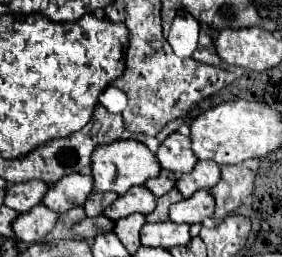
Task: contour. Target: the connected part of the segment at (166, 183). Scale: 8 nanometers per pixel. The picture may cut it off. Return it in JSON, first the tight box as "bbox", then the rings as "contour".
{"bbox":[146,170,176,198],"contour":[[[162,170],[162,172],[158,174],[158,178],[146,182],[146,188],[148,188],[154,196],[158,196],[158,198],[164,196],[164,194],[168,194],[174,186],[176,186],[176,176],[174,176],[174,172],[170,172],[170,170]]]}

